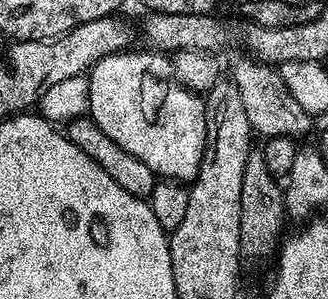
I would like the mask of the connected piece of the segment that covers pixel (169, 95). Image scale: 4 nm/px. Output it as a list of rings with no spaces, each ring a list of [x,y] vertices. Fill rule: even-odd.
[[[161,51],[113,53],[88,70],[88,116],[124,151],[136,155],[162,179],[193,182],[206,150],[206,103],[174,76],[174,63]]]

